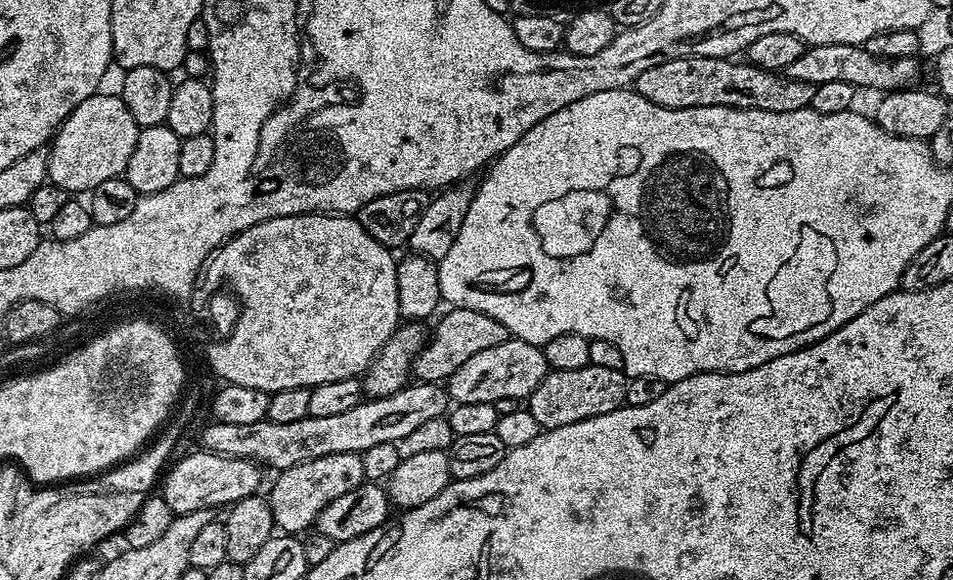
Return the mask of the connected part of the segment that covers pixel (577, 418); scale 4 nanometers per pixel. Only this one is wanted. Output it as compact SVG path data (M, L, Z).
M587 364L582 370L549 371L544 381L526 397L526 407L541 430L570 426L598 414L610 414L624 404L629 377L621 370L606 370Z

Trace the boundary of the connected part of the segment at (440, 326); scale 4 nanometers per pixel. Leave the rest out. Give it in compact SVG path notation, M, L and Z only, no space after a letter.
M449 307L447 311L444 317L441 315L435 321L436 329L431 329L427 344L412 364L412 376L417 381L426 384L447 381L454 374L454 370L458 370L458 366L462 366L462 362L467 362L473 354L479 354L490 346L498 346L510 338L506 326L490 318L490 314L453 307Z

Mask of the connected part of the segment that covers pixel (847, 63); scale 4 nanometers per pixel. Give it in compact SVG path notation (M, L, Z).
M830 42L829 44L809 44L804 53L790 66L786 66L783 75L794 82L810 82L814 87L822 86L822 82L850 82L858 90L873 88L876 94L897 92L917 83L916 75L920 72L919 59L910 58L878 58L870 54L863 46L846 42Z

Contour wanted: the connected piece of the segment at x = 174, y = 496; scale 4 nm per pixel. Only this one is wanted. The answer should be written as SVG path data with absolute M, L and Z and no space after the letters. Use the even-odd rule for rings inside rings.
M197 450L167 469L162 480L162 495L166 498L166 506L177 516L197 512L203 508L213 510L237 504L242 498L255 496L260 489L261 465L255 460L219 456L213 452Z

